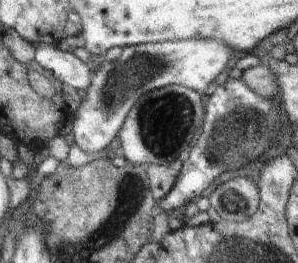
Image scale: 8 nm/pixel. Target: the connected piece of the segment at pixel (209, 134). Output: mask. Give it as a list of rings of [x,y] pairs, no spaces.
[[[224,76],[223,80],[210,92],[207,113],[205,114],[202,129],[203,133],[199,137],[199,140],[192,146],[191,152],[184,158],[179,177],[175,181],[175,185],[171,191],[160,200],[158,210],[172,215],[170,211],[174,211],[178,207],[184,207],[188,201],[200,197],[202,191],[206,187],[210,187],[210,183],[218,175],[222,175],[224,171],[239,169],[242,165],[260,157],[272,145],[274,129],[277,128],[276,123],[278,123],[278,113],[276,113],[274,105],[270,103],[268,98],[254,93],[241,79],[235,80]]]

